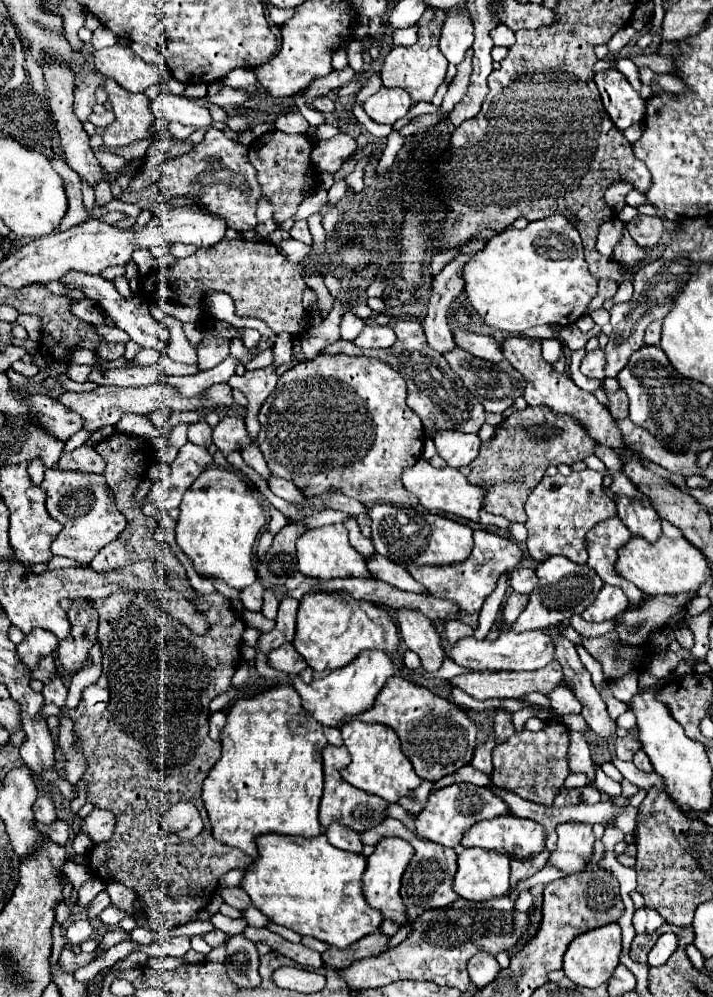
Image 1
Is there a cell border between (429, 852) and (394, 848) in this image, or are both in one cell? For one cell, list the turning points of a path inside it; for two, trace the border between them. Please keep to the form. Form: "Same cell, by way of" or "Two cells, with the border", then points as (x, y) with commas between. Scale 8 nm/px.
Two cells, with the border (374, 846), (383, 837), (397, 836), (405, 839), (414, 847), (414, 856), (412, 856), (411, 862), (404, 872), (401, 883), (400, 894), (404, 904)

